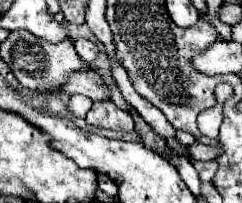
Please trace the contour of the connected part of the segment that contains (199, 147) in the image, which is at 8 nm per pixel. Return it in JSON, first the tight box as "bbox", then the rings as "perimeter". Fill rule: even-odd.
{"bbox":[188,142,222,160],"perimeter":[[[196,142],[194,146],[188,146],[188,152],[192,154],[194,160],[214,160],[214,158],[218,158],[218,154],[222,154],[222,150],[212,148],[212,146],[204,146],[200,142]]]}

